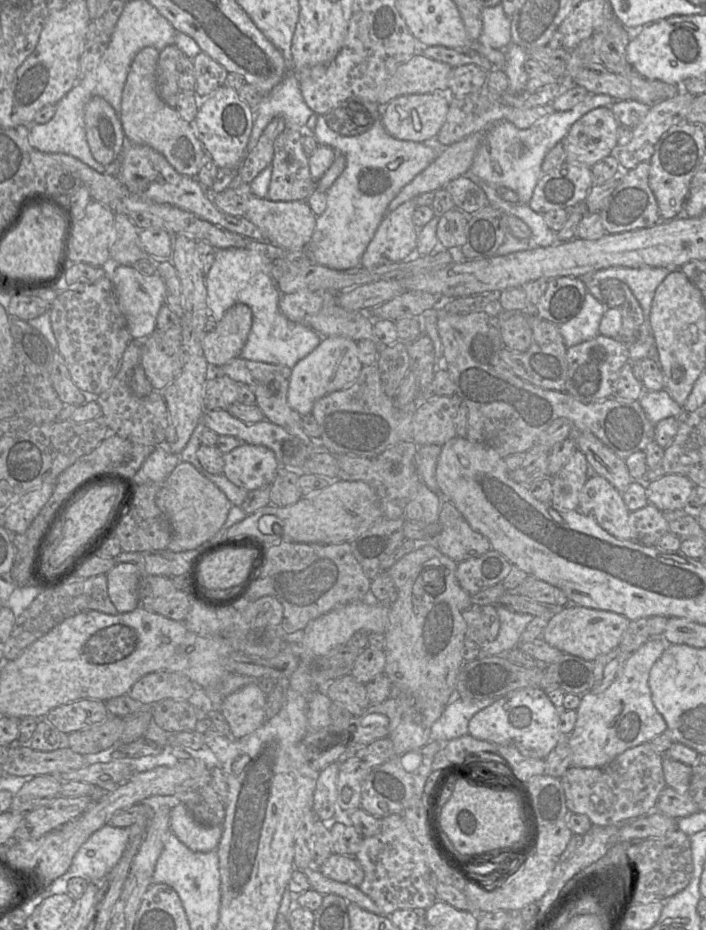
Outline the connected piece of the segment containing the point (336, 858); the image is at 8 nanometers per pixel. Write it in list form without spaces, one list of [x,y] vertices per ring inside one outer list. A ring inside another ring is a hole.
[[[332,853],[319,870],[332,880],[356,887],[364,879],[364,871],[354,856]]]

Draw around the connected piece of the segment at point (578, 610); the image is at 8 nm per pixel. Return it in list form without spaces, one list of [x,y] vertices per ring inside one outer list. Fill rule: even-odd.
[[[569,604],[553,614],[541,638],[563,654],[594,661],[619,646],[629,622],[628,618],[615,612]]]

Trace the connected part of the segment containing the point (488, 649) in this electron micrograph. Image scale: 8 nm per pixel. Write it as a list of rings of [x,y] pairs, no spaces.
[[[496,604],[500,628],[496,639],[484,647],[480,647],[480,657],[504,655],[517,647],[520,636],[526,626],[533,620],[531,614],[519,613]]]

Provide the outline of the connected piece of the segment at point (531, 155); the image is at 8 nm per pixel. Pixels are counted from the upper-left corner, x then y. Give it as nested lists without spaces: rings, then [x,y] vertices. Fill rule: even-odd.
[[[589,93],[584,101],[572,109],[567,111],[554,111],[535,121],[529,128],[520,129],[510,121],[500,121],[487,130],[474,156],[470,173],[494,187],[504,186],[512,189],[518,194],[520,203],[528,204],[542,175],[541,166],[546,154],[565,138],[571,126],[583,115],[598,107],[610,107],[615,101],[613,97],[607,94]]]

